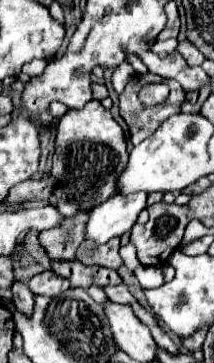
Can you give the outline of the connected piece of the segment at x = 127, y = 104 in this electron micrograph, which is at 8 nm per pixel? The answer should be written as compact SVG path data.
M147 73L145 75L136 75L127 88L123 90L123 94L119 94L119 112L123 116L123 120L129 126L129 134L131 134L131 142L139 144L141 140L145 140L147 136L151 136L169 116L177 114L183 100L185 100L185 92L177 82L167 82L167 86L171 88L169 98L153 108L145 108L141 106L141 102L137 100L137 92L143 84L147 82L163 81L162 78Z

